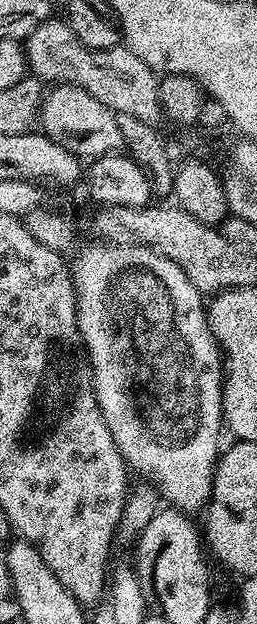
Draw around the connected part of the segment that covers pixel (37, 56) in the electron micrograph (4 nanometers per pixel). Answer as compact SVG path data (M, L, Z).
M51 18L30 31L24 49L27 69L41 81L72 84L92 94L115 114L132 114L132 118L155 126L163 123L159 77L130 48L89 48L76 38L65 19Z

